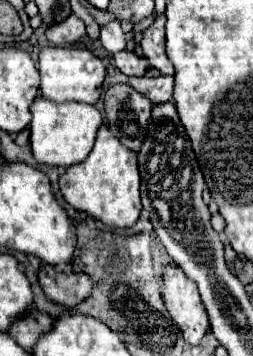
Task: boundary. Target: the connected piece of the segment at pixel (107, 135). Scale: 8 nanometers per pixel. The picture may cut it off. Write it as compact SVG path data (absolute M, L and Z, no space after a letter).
M106 124L100 126L96 144L84 162L78 162L60 176L60 192L64 200L112 228L130 228L140 216L140 172L136 152L120 144Z

